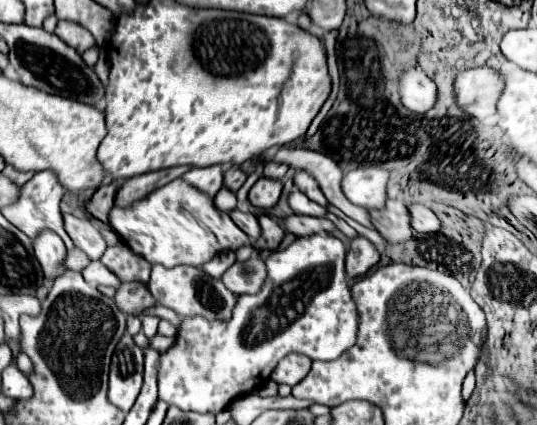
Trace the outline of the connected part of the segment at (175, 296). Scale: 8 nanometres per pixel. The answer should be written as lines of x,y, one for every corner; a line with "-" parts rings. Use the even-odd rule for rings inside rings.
153,265
151,269
151,279
149,279
149,291
155,297
157,305
173,309
181,317
195,317
201,315
207,321
229,321
231,311
237,303
237,295
231,293
219,279
213,279
205,273
201,273
199,267
187,267
187,265
177,265
173,269

